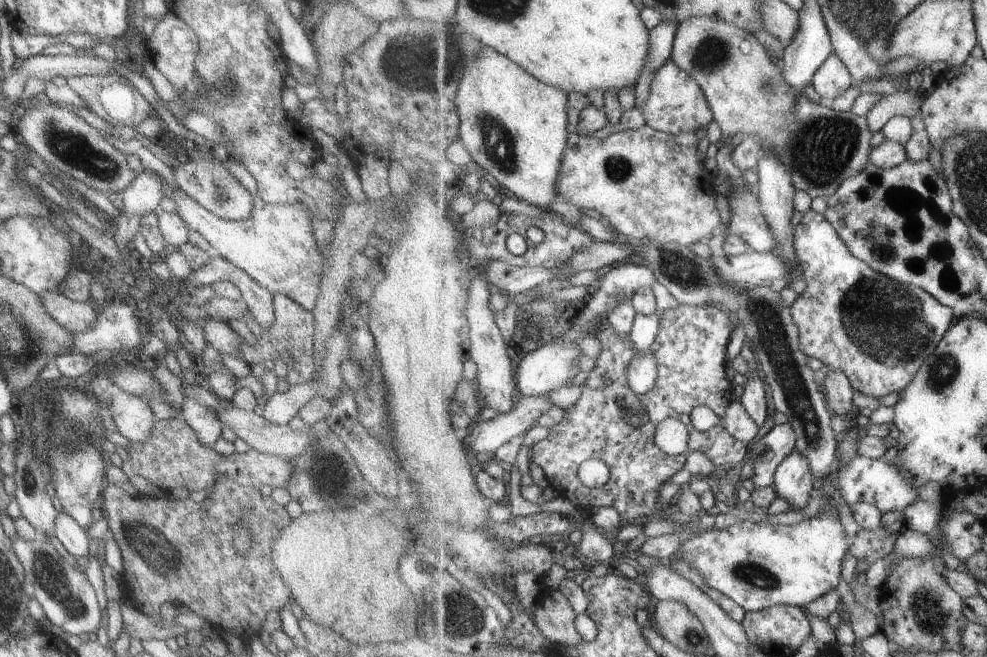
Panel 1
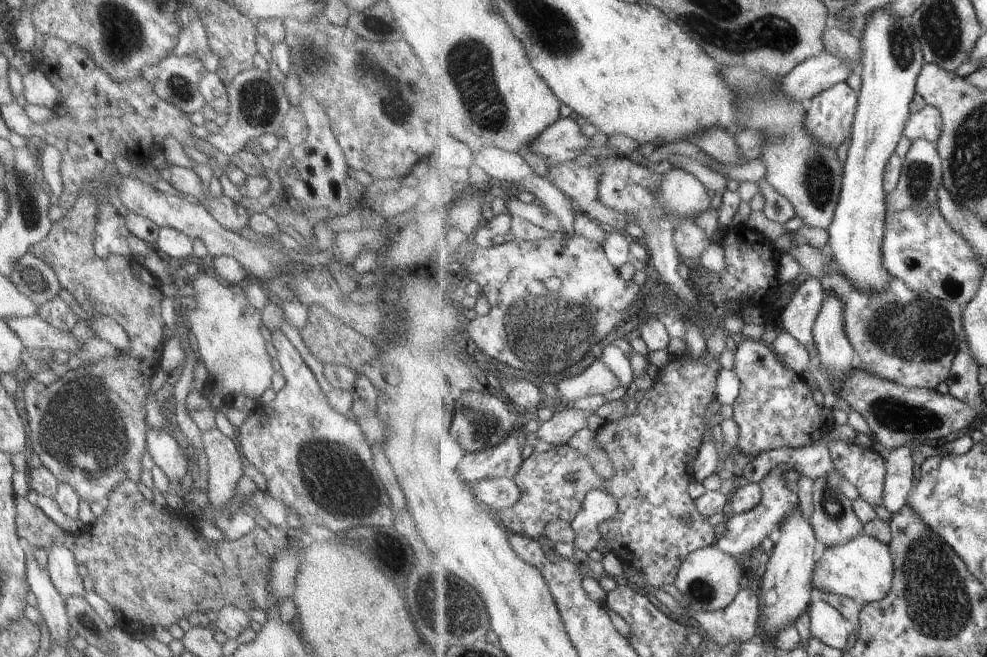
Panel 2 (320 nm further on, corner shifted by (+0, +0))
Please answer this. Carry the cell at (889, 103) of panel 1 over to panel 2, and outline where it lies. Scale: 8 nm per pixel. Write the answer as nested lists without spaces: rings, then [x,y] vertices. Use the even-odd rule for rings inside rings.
[[[926,105],[910,116],[904,134],[911,141],[929,139],[931,142],[938,143],[943,125],[944,118],[941,111],[937,107]]]

